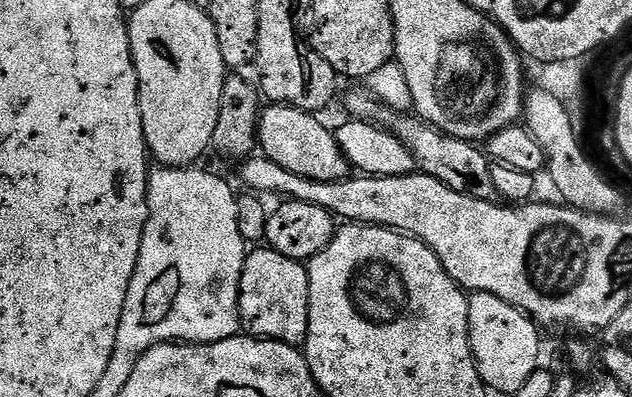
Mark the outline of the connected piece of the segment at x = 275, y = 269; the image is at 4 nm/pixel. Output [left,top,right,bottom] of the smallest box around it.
[239,246,309,346]

